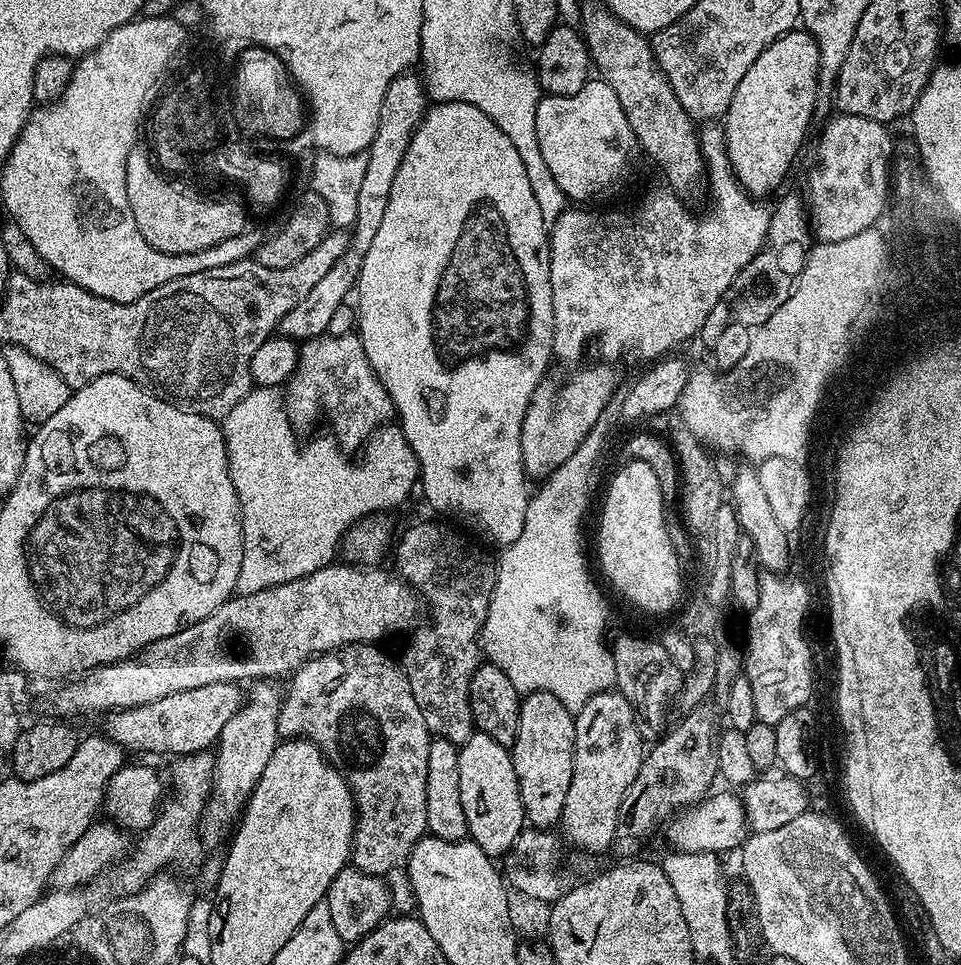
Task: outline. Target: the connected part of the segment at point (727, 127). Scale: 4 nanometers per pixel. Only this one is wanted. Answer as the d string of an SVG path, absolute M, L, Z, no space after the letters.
M793 30L778 39L746 70L728 113L722 118L724 141L736 181L748 195L765 198L788 176L804 135L817 115L816 90L820 78L818 42L806 30Z

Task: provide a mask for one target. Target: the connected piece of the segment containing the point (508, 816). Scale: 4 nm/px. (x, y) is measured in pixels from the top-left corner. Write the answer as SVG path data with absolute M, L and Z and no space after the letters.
M473 731L470 739L459 745L458 751L458 790L462 790L462 810L466 810L468 835L486 855L507 857L526 828L522 794L518 790L518 774L514 774L511 751L494 742L490 734L478 731Z

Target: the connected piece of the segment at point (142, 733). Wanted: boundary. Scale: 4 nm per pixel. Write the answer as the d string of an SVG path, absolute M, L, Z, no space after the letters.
M214 682L210 686L198 686L198 690L166 694L166 698L158 698L158 702L109 712L103 717L102 732L129 753L157 752L160 756L171 758L191 756L194 752L211 749L220 739L222 726L240 712L240 706L246 699L240 688L239 683Z

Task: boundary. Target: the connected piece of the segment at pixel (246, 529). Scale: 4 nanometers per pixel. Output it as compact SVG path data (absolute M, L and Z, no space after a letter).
M253 387L250 394L246 394L246 398L242 398L242 402L238 402L238 406L234 406L234 410L230 410L230 414L226 414L222 421L224 429L224 441L226 442L226 450L228 451L228 469L230 470L230 478L234 482L234 490L238 494L238 502L240 503L240 525L242 526L242 534L244 535L244 549L242 550L242 566L238 570L238 582L236 583L236 592L241 596L246 594L254 594L258 590L266 590L278 586L282 582L290 582L297 579L296 560L300 564L308 563L308 566L323 566L331 564L337 559L338 553L342 548L342 541L347 532L352 529L355 524L360 523L365 518L375 517L377 514L384 514L387 508L396 508L408 495L412 492L412 487L417 487L420 479L420 463L416 461L414 450L410 450L410 446L406 442L404 433L396 426L385 426L372 433L368 438L368 443L362 449L360 464L355 464L351 460L349 453L336 443L331 435L325 436L313 435L309 444L304 444L300 448L298 433L292 424L288 421L288 411L284 405L284 398L280 388L257 388Z

